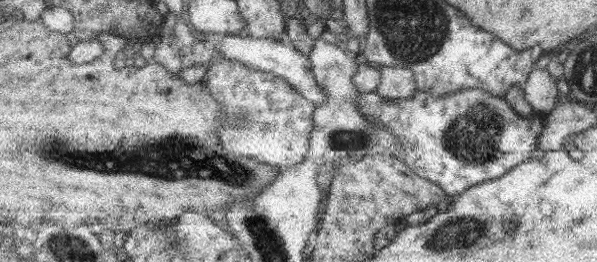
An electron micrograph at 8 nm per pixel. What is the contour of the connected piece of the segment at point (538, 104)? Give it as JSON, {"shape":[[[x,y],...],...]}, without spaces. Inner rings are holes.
{"shape":[[[535,68],[530,73],[530,78],[524,83],[522,89],[534,110],[536,110],[538,118],[552,112],[559,103],[560,90],[556,86],[556,79],[545,68]]]}

